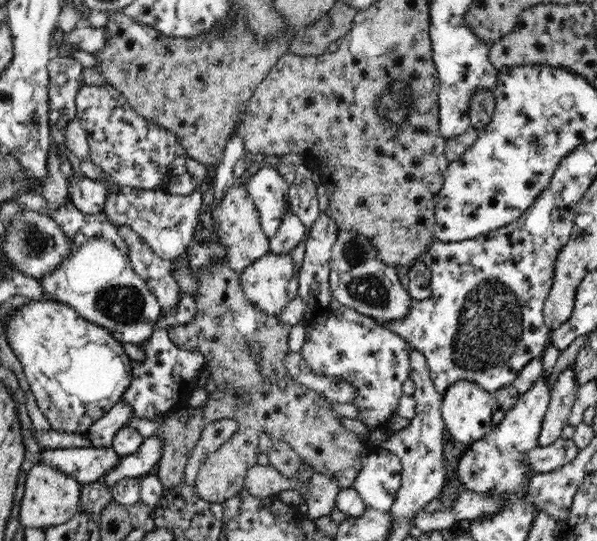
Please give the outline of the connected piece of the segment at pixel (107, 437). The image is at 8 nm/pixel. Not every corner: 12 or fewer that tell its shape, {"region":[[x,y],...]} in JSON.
{"region":[[119,401],[81,436],[91,447],[111,447],[131,406]]}

